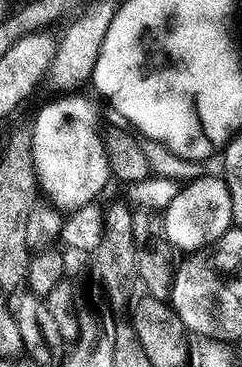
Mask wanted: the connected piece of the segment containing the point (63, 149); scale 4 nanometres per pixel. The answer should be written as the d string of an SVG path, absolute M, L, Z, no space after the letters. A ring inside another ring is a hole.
M69 93L64 97L57 97L54 103L49 103L37 115L37 120L31 126L33 137L33 160L37 185L42 196L45 195L50 204L62 213L70 213L94 202L97 194L111 183L109 170L109 155L105 152L105 140L100 134L93 132L97 123L97 111L89 99L84 99L81 93Z

